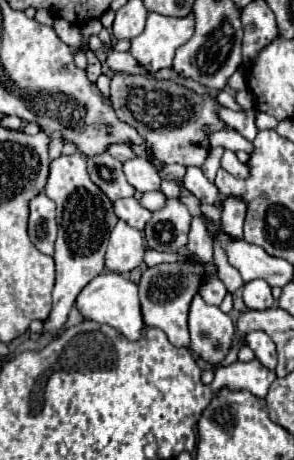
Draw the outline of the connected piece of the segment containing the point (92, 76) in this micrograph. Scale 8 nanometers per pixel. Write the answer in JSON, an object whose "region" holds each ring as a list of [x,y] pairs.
{"region":[[[90,50],[86,53],[86,58],[88,59],[88,67],[87,67],[88,80],[90,82],[93,82],[93,84],[95,84],[98,77],[101,74],[102,65],[95,56],[90,54]]]}

